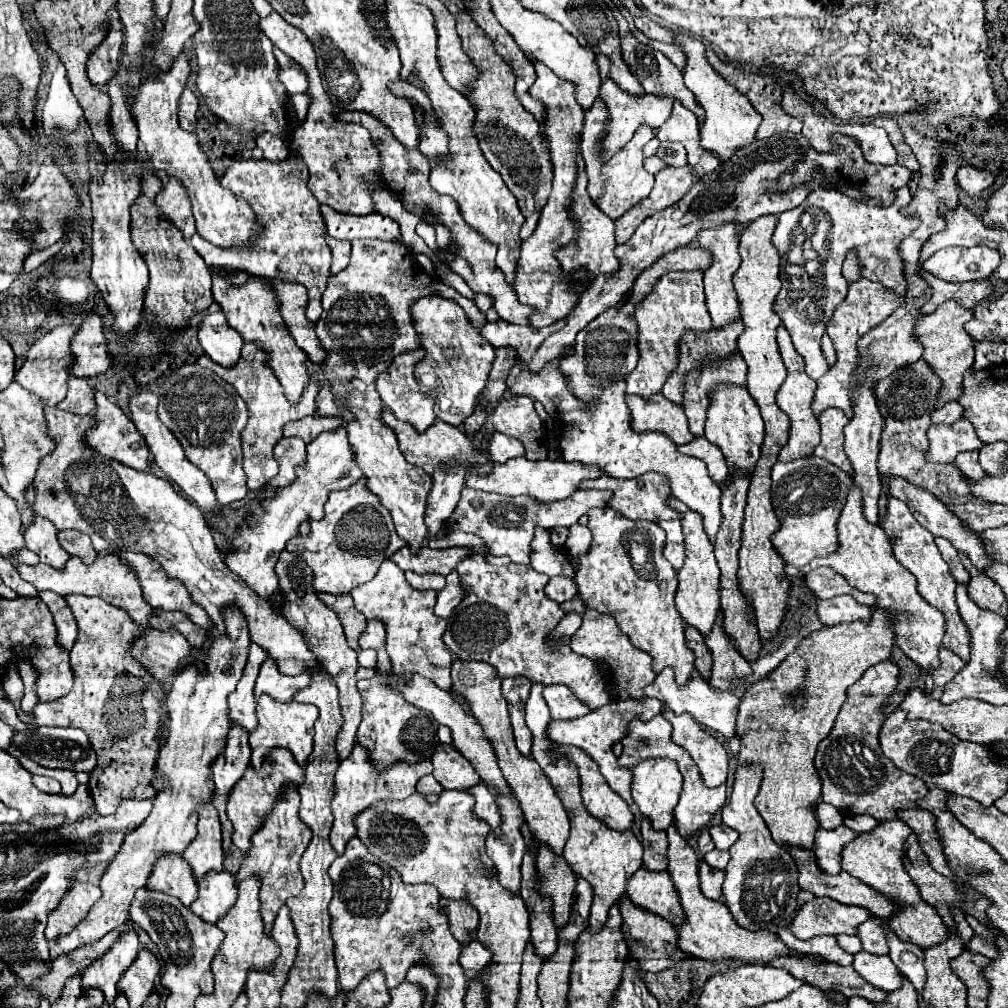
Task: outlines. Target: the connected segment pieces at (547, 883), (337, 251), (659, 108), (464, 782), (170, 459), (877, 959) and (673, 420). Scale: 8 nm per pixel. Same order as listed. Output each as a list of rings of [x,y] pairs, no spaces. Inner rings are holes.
[[[539,847],[537,853],[537,877],[541,885],[543,897],[549,897],[553,901],[553,923],[557,929],[563,929],[569,921],[569,909],[571,909],[571,897],[577,883],[577,875],[571,871],[567,861],[563,857],[555,857],[547,847]]]
[[[327,237],[327,243],[329,243],[331,251],[333,251],[333,265],[331,265],[331,273],[339,273],[339,271],[347,265],[351,243],[349,243],[349,241],[337,241],[337,239],[331,239],[331,237]]]
[[[607,79],[603,85],[601,85],[601,93],[599,97],[607,103],[609,107],[609,113],[611,113],[611,123],[609,123],[609,131],[605,135],[605,139],[601,141],[601,147],[603,147],[603,159],[611,157],[617,149],[621,149],[635,133],[635,129],[641,125],[641,123],[647,123],[651,125],[653,129],[657,129],[659,125],[663,125],[663,121],[669,117],[671,109],[673,109],[673,97],[659,97],[659,95],[653,95],[653,93],[645,93],[643,97],[633,97],[629,95],[627,91],[619,89],[619,85],[611,79]]]
[[[449,745],[437,747],[431,763],[433,777],[443,785],[443,789],[469,789],[477,783],[477,773],[471,767],[463,767],[463,755]]]
[[[141,391],[141,393],[131,395],[131,399],[129,399],[129,411],[131,411],[133,425],[145,437],[145,441],[147,441],[151,453],[153,453],[155,465],[165,473],[165,477],[171,483],[175,483],[183,491],[183,495],[187,499],[191,499],[197,507],[203,507],[207,511],[217,511],[219,503],[217,503],[215,493],[211,489],[211,481],[205,477],[205,473],[201,469],[195,469],[195,465],[191,465],[183,457],[183,447],[179,445],[179,441],[175,441],[173,433],[159,421],[159,417],[157,417],[157,393],[153,393],[153,391]]]
[[[861,951],[855,955],[853,967],[867,983],[881,987],[885,991],[895,991],[903,983],[901,973],[897,971],[897,967],[887,955],[873,955],[873,953]]]
[[[661,393],[649,399],[627,395],[627,405],[631,409],[631,429],[635,433],[659,431],[667,435],[675,445],[691,443],[695,439],[687,429],[687,415],[683,407],[667,401]]]

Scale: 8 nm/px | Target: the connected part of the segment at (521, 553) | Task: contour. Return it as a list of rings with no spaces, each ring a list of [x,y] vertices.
[[[463,489],[461,499],[457,507],[453,509],[451,517],[447,519],[447,529],[455,531],[465,531],[465,533],[475,533],[485,539],[489,553],[495,557],[511,557],[513,563],[529,563],[529,545],[533,541],[533,533],[537,527],[543,529],[553,529],[553,527],[571,527],[583,517],[591,507],[603,507],[605,501],[611,495],[605,491],[577,491],[567,499],[561,501],[551,501],[551,503],[541,503],[533,497],[509,497],[509,495],[495,495],[495,493],[483,493],[483,491],[473,491],[473,489]]]

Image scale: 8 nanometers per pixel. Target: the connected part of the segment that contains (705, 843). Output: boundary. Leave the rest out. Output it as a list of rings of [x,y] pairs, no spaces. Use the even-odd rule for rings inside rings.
[[[703,829],[703,831],[699,833],[699,837],[697,837],[697,847],[699,847],[699,853],[701,853],[701,855],[705,855],[705,853],[709,853],[709,851],[715,849],[715,845],[713,845],[711,835],[709,835],[707,829]]]

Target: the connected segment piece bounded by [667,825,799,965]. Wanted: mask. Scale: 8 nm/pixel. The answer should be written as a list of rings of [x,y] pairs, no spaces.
[[[671,825],[671,829],[667,829],[667,837],[669,837],[669,875],[675,883],[675,889],[679,893],[683,911],[687,915],[685,925],[677,927],[679,931],[679,947],[683,949],[683,953],[697,957],[697,959],[705,959],[705,961],[725,961],[725,959],[735,959],[741,963],[761,963],[761,965],[769,965],[775,957],[799,957],[799,953],[787,949],[783,945],[783,941],[779,941],[779,937],[771,931],[747,931],[741,925],[737,925],[737,921],[733,921],[727,905],[723,901],[713,901],[703,897],[701,889],[699,889],[699,859],[697,853],[687,845],[687,841],[677,833],[675,825]]]

